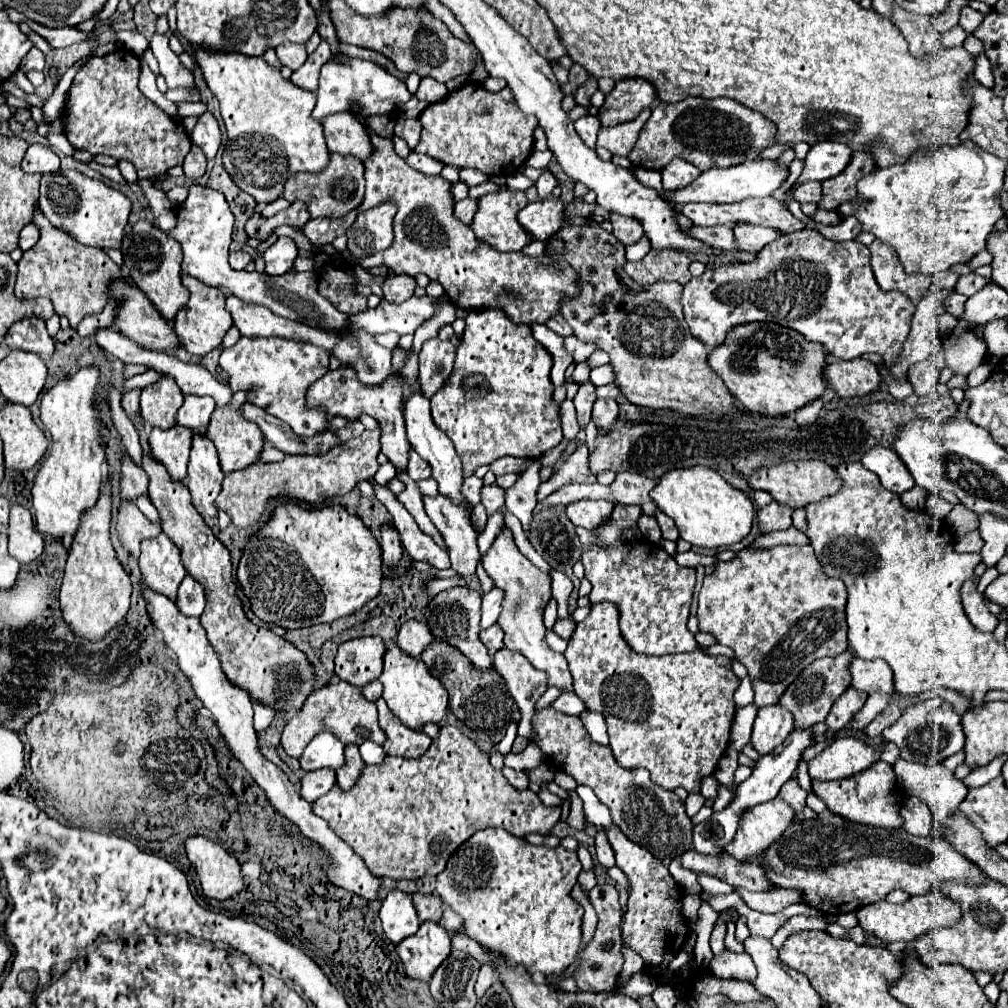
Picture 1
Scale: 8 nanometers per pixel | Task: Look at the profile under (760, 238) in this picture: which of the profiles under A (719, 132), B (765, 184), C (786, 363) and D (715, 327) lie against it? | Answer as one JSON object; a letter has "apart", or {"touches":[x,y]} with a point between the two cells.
{"A":"apart","B":"apart","C":"apart","D":{"touches":[769,243]}}

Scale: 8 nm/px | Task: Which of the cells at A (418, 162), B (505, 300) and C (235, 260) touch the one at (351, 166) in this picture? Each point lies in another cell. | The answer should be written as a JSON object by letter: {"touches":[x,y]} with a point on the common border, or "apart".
{"A":"apart","B":{"touches":[365,185]},"C":"apart"}

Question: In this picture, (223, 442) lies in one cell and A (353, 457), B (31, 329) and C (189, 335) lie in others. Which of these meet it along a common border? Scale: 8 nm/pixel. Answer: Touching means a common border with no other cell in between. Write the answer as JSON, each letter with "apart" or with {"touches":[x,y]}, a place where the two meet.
{"A":{"touches":[242,469]},"B":"apart","C":"apart"}

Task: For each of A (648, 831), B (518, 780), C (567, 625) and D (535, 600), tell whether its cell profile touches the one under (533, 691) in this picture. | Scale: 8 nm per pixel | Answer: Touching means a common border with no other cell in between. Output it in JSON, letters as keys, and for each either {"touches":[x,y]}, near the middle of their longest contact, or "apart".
{"A":{"touches":[532,728]},"B":"apart","C":"apart","D":{"touches":[530,662]}}

